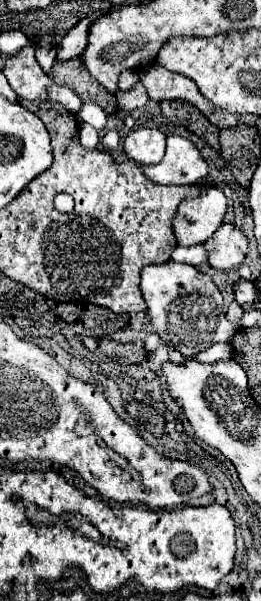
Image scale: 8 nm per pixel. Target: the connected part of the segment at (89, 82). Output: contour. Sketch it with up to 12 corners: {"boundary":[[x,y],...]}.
{"boundary":[[80,57],[58,59],[48,75],[96,103],[116,111],[114,95],[98,87]]}

